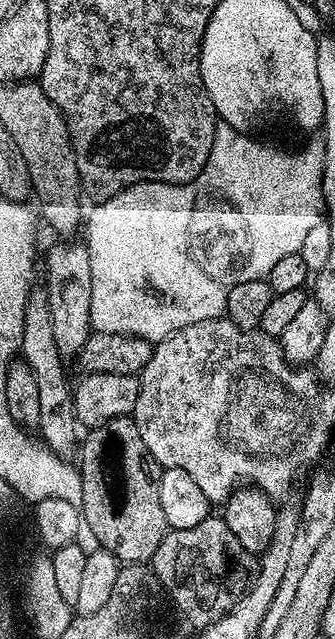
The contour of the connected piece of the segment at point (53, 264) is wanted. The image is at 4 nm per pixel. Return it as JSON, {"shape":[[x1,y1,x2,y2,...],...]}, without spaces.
{"shape":[[62,240,54,245,46,256,46,280,49,317,57,349,64,358,75,357,91,334,92,274,88,248,76,240]]}

